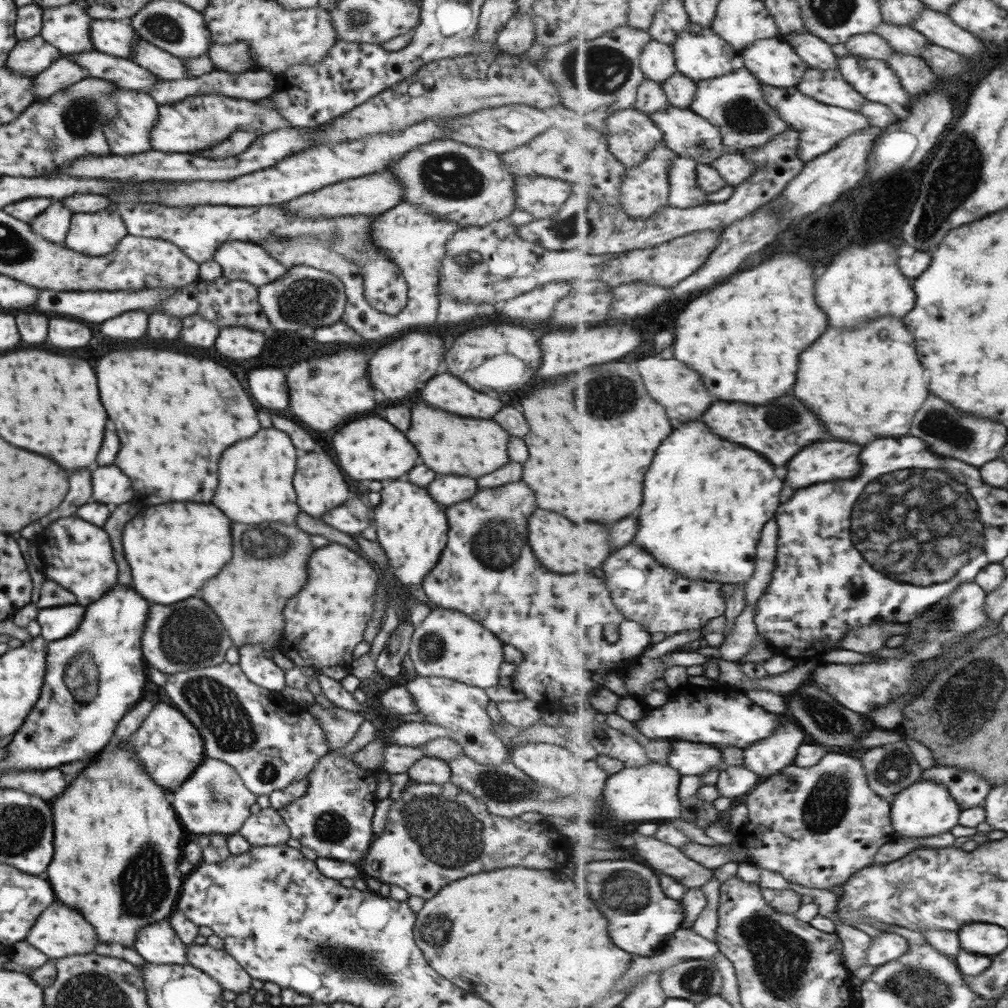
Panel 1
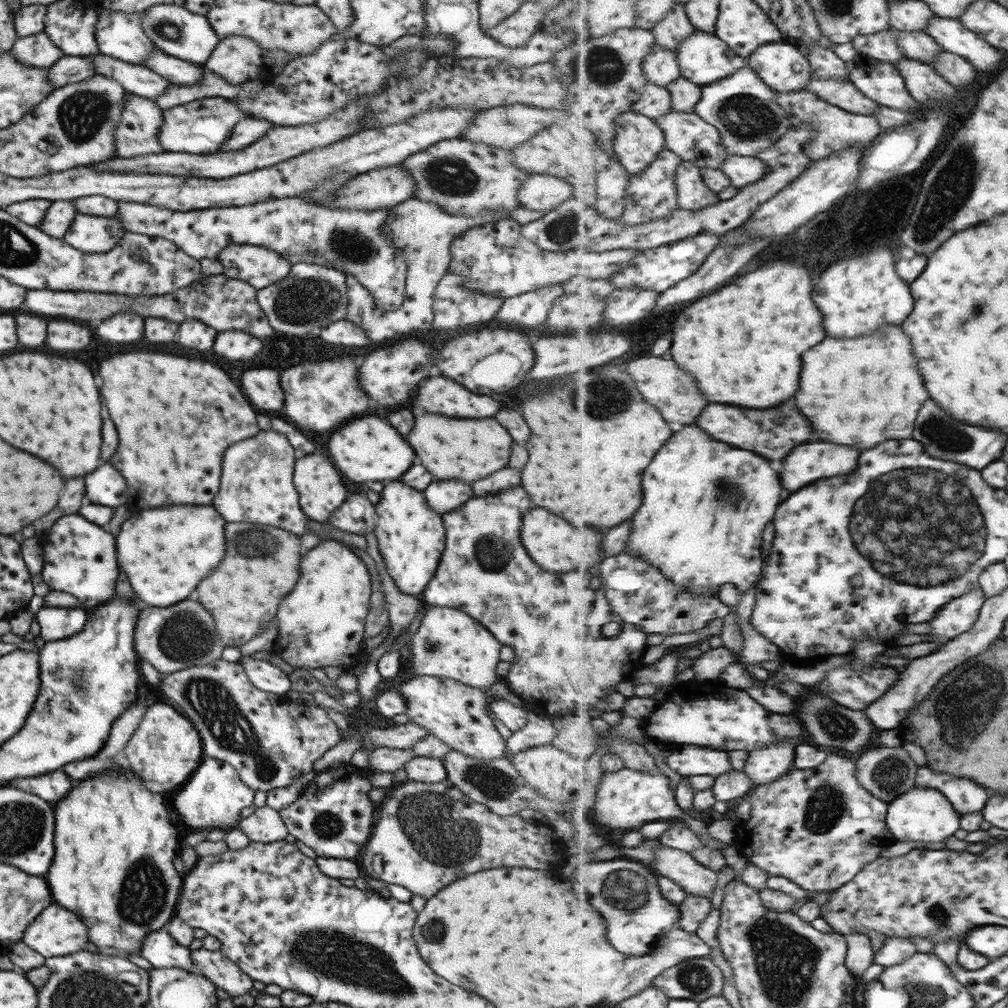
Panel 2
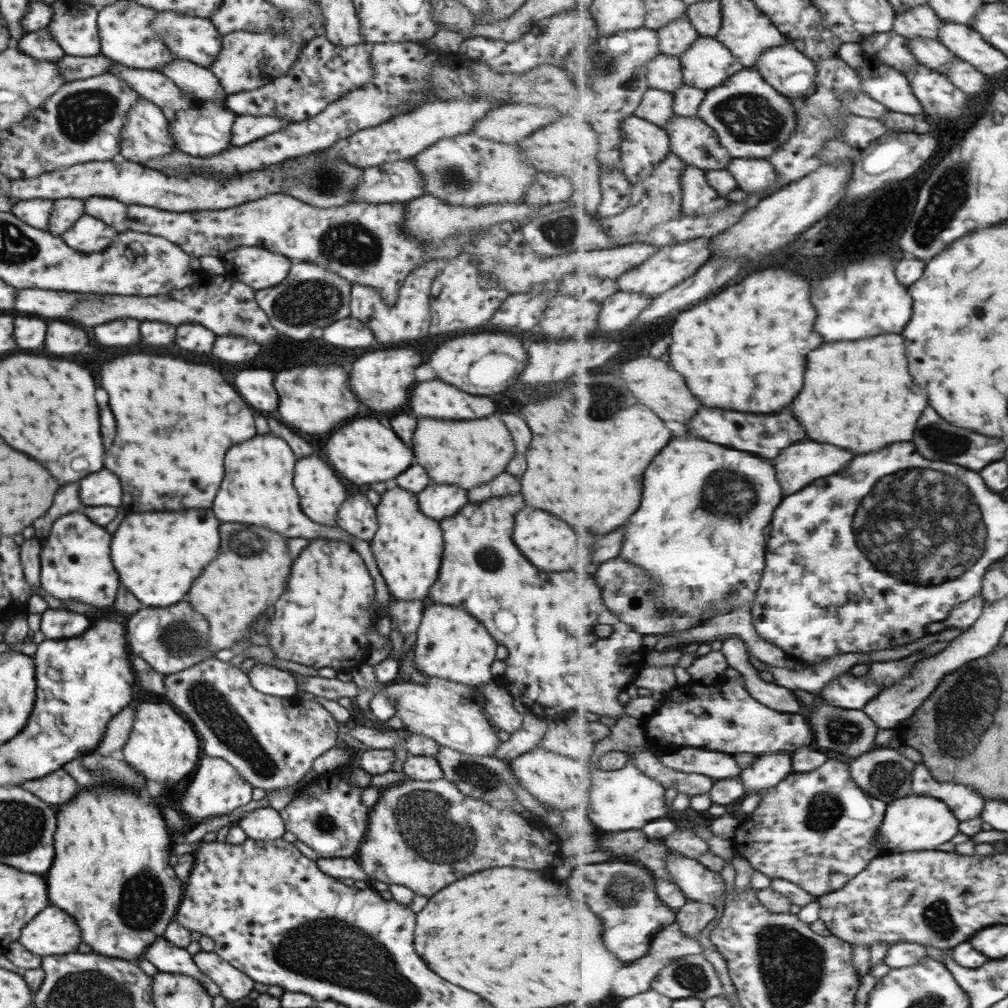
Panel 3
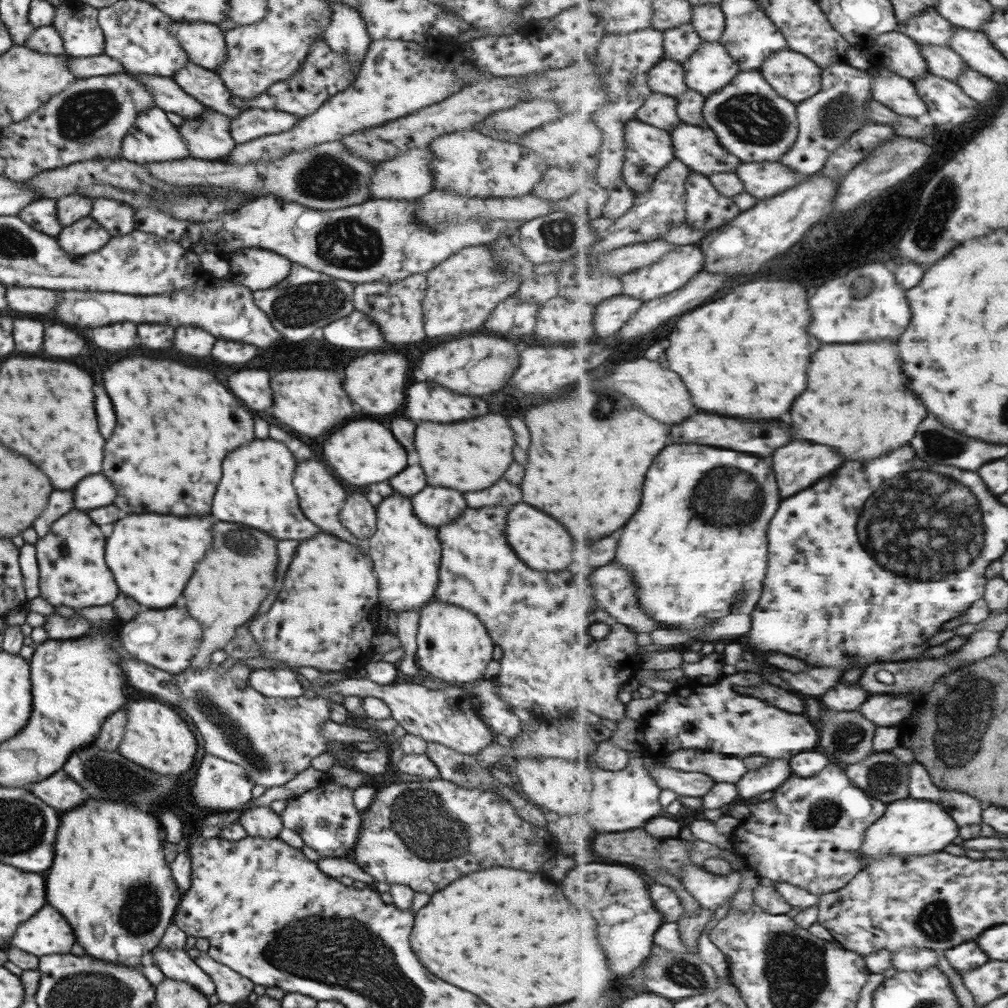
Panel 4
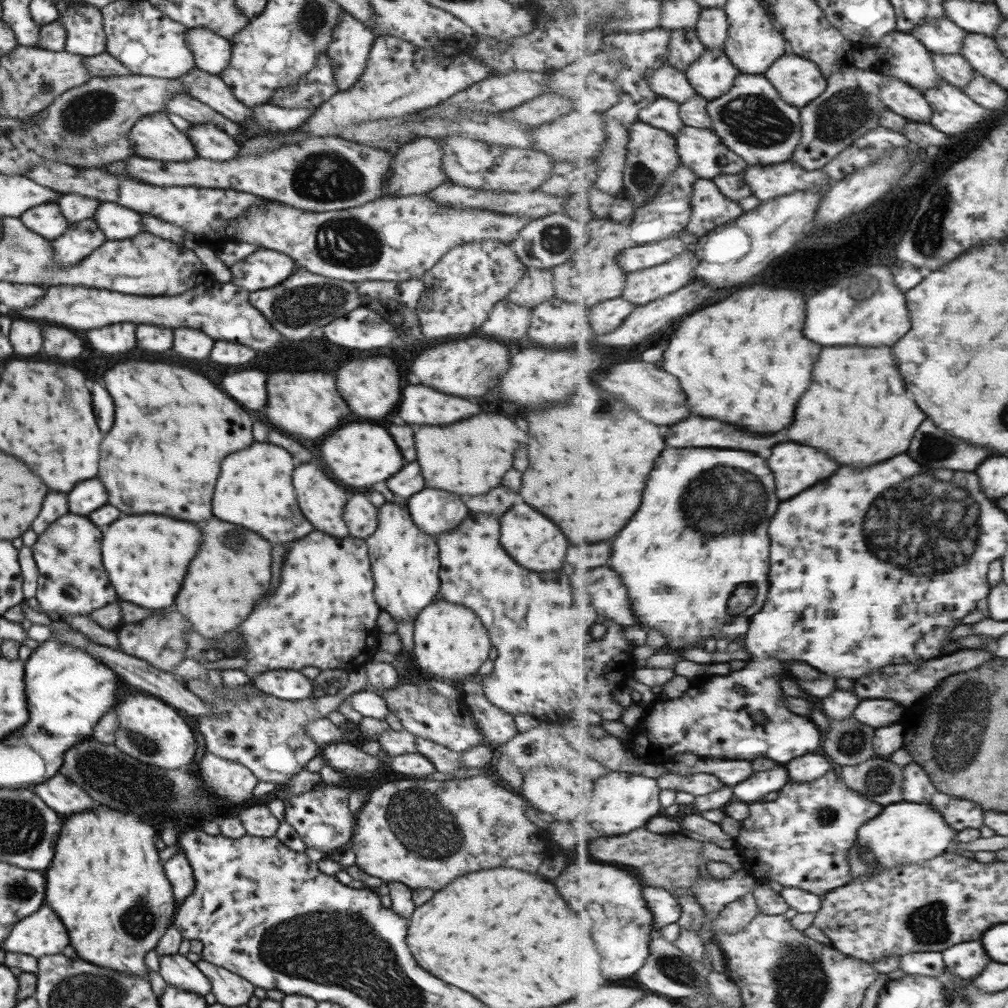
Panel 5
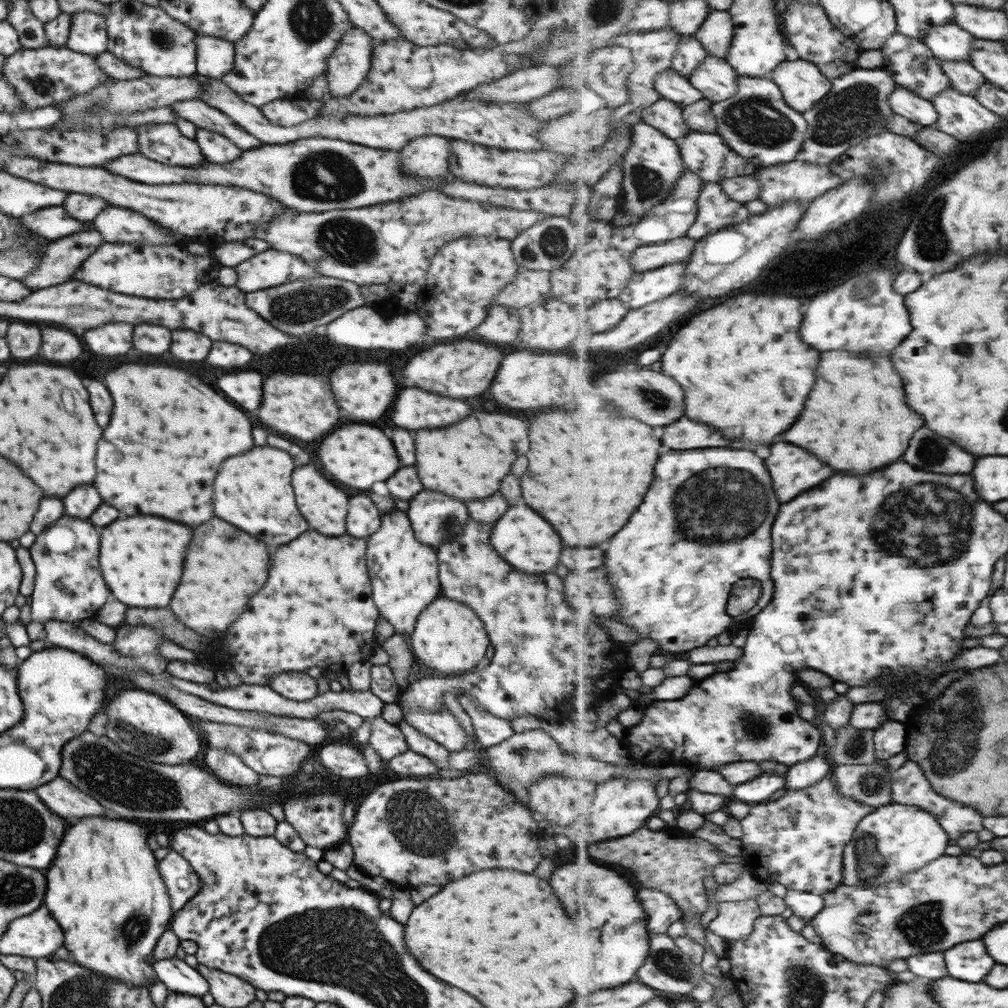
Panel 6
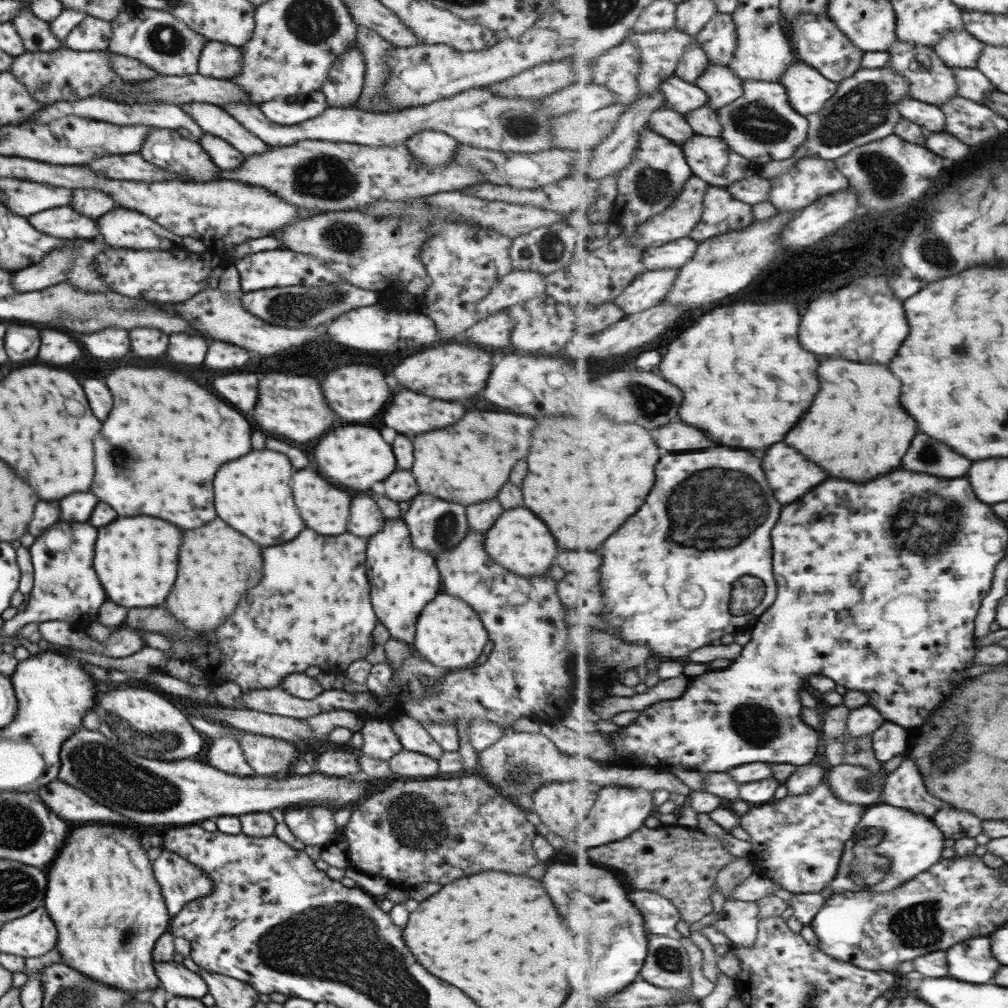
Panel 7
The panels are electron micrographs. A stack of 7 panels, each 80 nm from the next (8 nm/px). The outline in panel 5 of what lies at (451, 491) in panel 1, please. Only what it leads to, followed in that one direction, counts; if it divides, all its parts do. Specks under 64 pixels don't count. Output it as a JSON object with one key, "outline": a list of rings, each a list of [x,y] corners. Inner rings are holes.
{"outline":[[[423,488],[413,494],[406,508],[415,528],[434,541],[443,532],[457,528],[457,524],[469,514],[457,496],[433,488]]]}

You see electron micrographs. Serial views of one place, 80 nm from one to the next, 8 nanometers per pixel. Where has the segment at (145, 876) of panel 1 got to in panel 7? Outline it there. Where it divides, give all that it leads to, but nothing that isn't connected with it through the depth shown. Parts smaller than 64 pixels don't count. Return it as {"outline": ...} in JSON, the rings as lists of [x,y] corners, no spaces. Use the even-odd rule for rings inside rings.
{"outline":[[[85,824],[73,828],[65,838],[63,848],[47,870],[45,910],[57,928],[57,950],[61,960],[107,986],[125,990],[135,998],[145,997],[160,984],[152,967],[154,942],[168,930],[168,915],[164,898],[153,876],[151,861],[139,846],[135,830],[111,824]]]}

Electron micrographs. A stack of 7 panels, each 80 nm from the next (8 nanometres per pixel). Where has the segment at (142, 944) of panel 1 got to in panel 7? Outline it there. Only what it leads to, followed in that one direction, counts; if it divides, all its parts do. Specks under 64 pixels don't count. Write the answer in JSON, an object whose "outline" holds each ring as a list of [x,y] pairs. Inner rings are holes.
{"outline":[[[173,960],[152,962],[152,967],[161,988],[171,996],[200,1000],[207,994],[205,981],[181,963]]]}

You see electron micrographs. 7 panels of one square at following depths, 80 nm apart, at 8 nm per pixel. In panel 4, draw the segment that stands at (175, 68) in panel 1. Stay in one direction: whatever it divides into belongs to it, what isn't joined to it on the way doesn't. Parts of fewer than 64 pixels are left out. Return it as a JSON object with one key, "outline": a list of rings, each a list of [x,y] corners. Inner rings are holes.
{"outline":[[[191,61],[172,74],[175,84],[197,102],[230,119],[239,115],[241,110],[230,103],[230,96],[224,83],[215,72],[201,68]]]}

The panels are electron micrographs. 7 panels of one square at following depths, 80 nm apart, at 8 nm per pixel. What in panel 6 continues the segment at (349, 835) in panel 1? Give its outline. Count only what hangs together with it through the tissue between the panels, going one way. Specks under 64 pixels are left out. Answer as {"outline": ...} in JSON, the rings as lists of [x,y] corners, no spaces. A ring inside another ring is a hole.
{"outline":[[[309,790],[308,795],[293,796],[280,805],[283,808],[284,821],[291,825],[305,845],[325,850],[337,847],[345,840],[349,824],[341,817],[344,799],[337,793]]]}

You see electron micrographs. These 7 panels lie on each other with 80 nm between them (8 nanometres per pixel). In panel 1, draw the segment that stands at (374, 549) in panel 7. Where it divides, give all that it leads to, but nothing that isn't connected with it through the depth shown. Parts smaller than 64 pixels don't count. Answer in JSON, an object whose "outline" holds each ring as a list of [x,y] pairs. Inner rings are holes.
{"outline":[[[391,480],[381,488],[381,502],[375,506],[374,521],[379,550],[388,558],[388,567],[396,581],[403,589],[405,585],[420,584],[437,564],[446,544],[445,508],[433,502],[425,488]]]}

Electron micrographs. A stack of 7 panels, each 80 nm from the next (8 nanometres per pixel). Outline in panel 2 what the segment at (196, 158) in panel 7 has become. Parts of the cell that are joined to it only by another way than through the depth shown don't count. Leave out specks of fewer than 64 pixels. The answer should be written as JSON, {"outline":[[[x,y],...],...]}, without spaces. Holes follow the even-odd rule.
{"outline":[[[127,93],[113,132],[113,153],[121,158],[160,153],[156,134],[161,123],[162,110],[154,101]]]}

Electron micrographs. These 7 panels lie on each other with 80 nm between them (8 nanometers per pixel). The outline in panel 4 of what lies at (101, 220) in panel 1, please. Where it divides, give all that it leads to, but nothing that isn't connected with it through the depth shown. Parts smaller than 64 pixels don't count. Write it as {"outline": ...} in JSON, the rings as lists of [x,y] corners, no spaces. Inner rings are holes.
{"outline":[[[89,216],[63,228],[57,236],[57,242],[69,256],[83,256],[83,254],[95,252],[107,240],[109,240],[109,234]]]}

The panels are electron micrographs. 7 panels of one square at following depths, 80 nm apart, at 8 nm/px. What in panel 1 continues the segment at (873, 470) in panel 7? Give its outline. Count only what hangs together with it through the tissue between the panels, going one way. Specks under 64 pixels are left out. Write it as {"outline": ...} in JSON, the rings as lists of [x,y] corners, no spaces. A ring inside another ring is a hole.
{"outline":[[[883,316],[881,320],[873,320],[873,324],[865,324],[857,330],[829,326],[829,332],[825,332],[825,336],[821,336],[813,348],[807,348],[805,356],[801,356],[801,376],[797,376],[795,396],[823,420],[835,438],[867,444],[877,438],[909,434],[917,410],[921,410],[931,392],[931,388],[927,388],[929,378],[925,372],[927,368],[921,366],[915,336],[911,336],[907,325],[901,318]]]}

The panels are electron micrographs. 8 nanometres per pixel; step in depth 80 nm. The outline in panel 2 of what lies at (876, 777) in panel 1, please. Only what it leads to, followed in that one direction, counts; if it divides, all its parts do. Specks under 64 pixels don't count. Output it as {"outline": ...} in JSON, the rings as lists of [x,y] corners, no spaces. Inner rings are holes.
{"outline":[[[905,747],[869,749],[857,764],[861,786],[889,803],[915,787],[920,769]]]}

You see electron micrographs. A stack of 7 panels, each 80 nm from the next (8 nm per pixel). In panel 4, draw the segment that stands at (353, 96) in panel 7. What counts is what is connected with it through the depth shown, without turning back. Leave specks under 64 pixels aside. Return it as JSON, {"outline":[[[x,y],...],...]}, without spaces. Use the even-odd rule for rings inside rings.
{"outline":[[[328,1],[329,26],[323,32],[323,42],[331,52],[339,54],[352,67],[359,68],[367,47],[372,42],[363,19],[352,6]]]}

